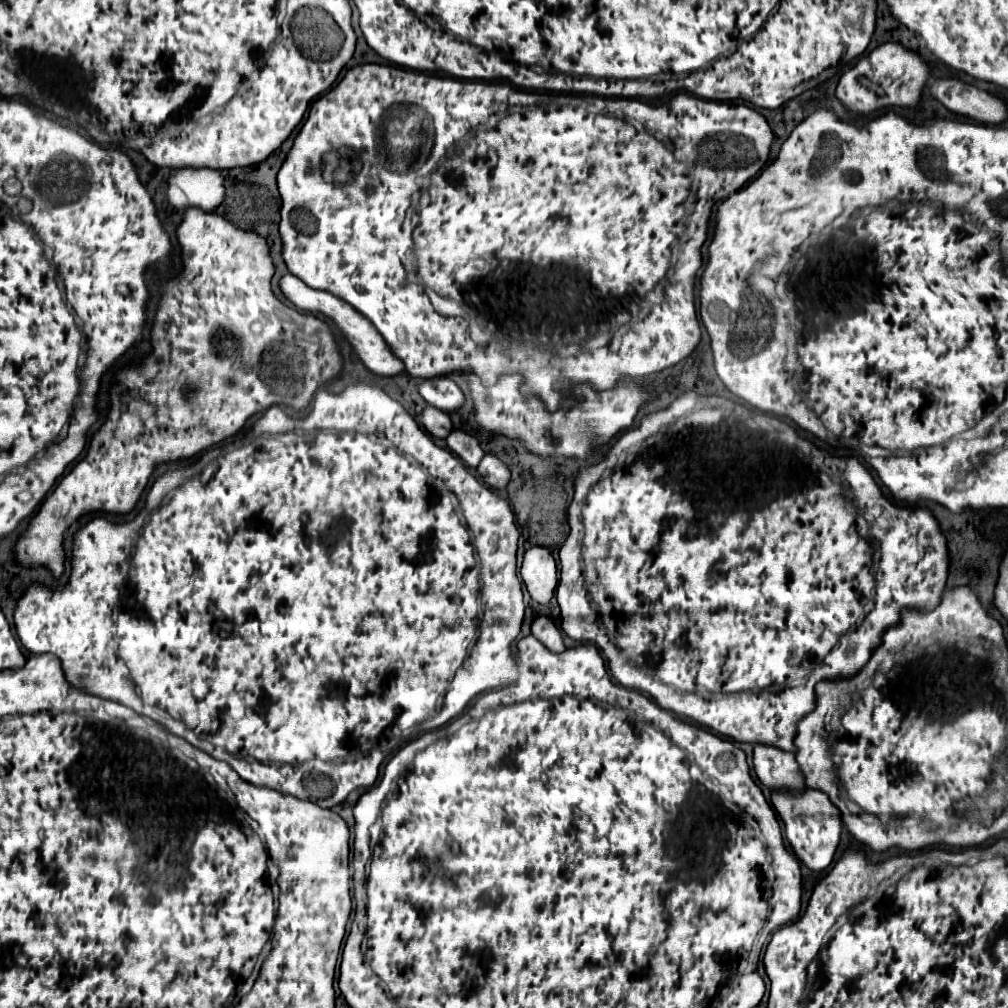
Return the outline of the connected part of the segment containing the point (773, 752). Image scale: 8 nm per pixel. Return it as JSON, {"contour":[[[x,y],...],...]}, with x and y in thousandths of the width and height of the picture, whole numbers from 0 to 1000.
{"contour":[[[748,738],[748,764],[762,782],[782,782],[786,786],[798,782],[798,770],[788,748],[770,744],[770,740]]]}

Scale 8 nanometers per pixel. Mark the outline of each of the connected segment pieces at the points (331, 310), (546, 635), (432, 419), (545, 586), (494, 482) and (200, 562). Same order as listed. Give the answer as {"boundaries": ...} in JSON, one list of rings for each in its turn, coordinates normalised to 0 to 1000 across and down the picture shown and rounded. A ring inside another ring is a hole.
{"boundaries":[[[[282,272],[278,276],[278,288],[282,292],[282,296],[286,300],[290,300],[296,308],[300,310],[306,310],[306,312],[319,312],[323,313],[325,317],[329,317],[335,325],[335,329],[345,337],[345,341],[349,343],[349,347],[353,349],[353,353],[359,357],[359,361],[369,367],[371,371],[377,371],[377,373],[393,373],[401,367],[401,361],[397,357],[393,357],[393,353],[387,349],[387,345],[383,343],[381,335],[373,329],[373,325],[361,315],[357,313],[347,302],[343,304],[341,298],[325,292],[325,290],[317,290],[317,288],[312,288],[312,286],[306,286],[298,276],[290,274],[290,272]]],[[[538,611],[538,613],[530,615],[530,619],[528,619],[528,631],[532,631],[540,641],[544,641],[550,647],[560,647],[562,645],[560,633],[556,629],[556,623],[544,611]]],[[[423,403],[419,407],[419,413],[417,413],[421,425],[433,433],[433,435],[442,435],[446,429],[448,429],[448,417],[442,409],[435,407],[435,405],[429,405],[429,403]]],[[[540,542],[524,544],[516,563],[516,571],[530,597],[534,599],[546,597],[550,583],[554,579],[554,567],[552,567],[552,556],[544,544]]],[[[482,450],[476,460],[474,460],[474,468],[480,474],[480,478],[488,484],[500,484],[506,476],[506,468],[504,464],[498,460],[498,456],[494,456],[492,452]]],[[[349,379],[343,381],[337,389],[317,385],[304,415],[288,415],[278,403],[270,403],[245,429],[244,437],[238,437],[238,440],[226,438],[218,444],[202,448],[198,452],[198,456],[202,458],[200,462],[196,462],[194,458],[190,458],[192,462],[170,461],[159,474],[155,474],[143,502],[131,516],[111,520],[109,516],[95,512],[85,522],[81,522],[71,536],[69,575],[63,581],[46,581],[42,577],[32,577],[18,595],[14,607],[16,629],[20,639],[28,647],[56,649],[71,681],[99,692],[115,694],[123,700],[129,700],[137,708],[159,716],[171,728],[185,732],[190,740],[206,746],[216,754],[226,756],[230,764],[240,770],[240,774],[254,780],[266,780],[300,794],[308,794],[317,802],[329,802],[341,796],[351,782],[367,782],[373,776],[377,758],[387,748],[387,744],[393,744],[401,740],[409,730],[415,732],[415,728],[427,724],[421,720],[421,716],[435,708],[433,704],[438,692],[440,696],[437,708],[444,716],[456,710],[470,690],[496,681],[504,681],[514,675],[516,665],[508,649],[508,639],[516,629],[522,603],[518,578],[512,571],[512,546],[516,526],[510,518],[510,508],[506,500],[490,490],[482,480],[474,478],[460,464],[460,458],[456,458],[456,454],[452,454],[446,446],[435,444],[397,400],[389,397],[377,383],[371,381]],[[129,544],[133,546],[127,556],[129,565],[123,566]]]]}

